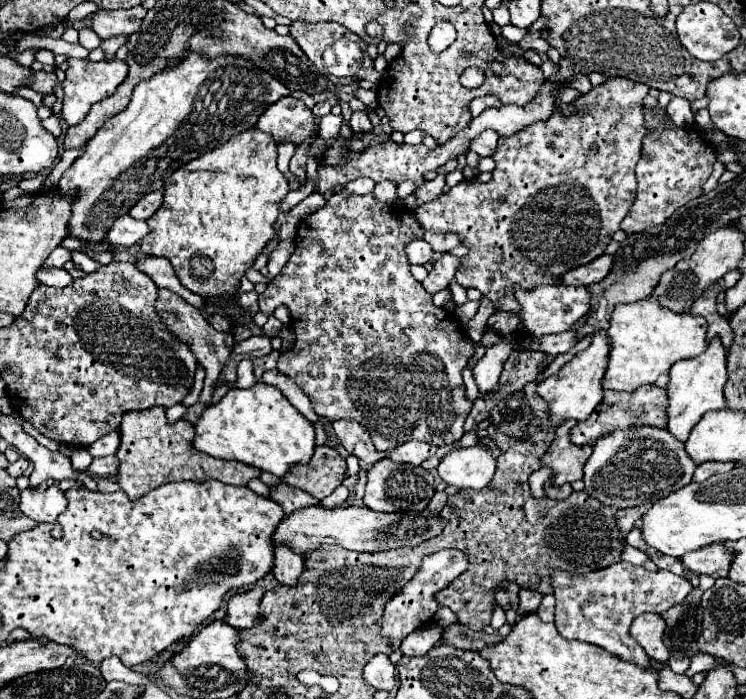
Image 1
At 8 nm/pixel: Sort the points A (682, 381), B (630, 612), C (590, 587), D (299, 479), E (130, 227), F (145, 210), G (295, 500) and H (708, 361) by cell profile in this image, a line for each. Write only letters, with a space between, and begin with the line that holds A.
A H
B C
D
E
F
G

